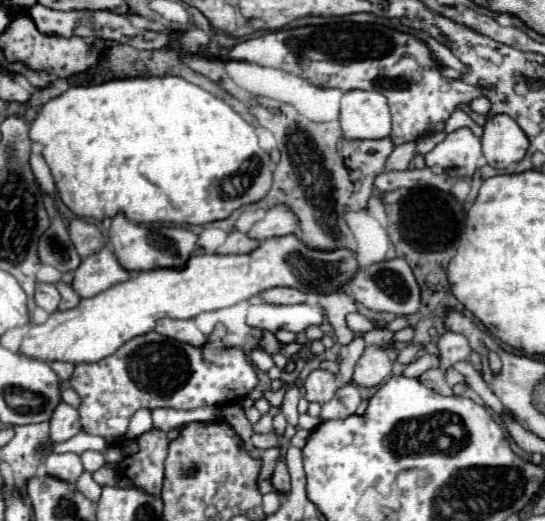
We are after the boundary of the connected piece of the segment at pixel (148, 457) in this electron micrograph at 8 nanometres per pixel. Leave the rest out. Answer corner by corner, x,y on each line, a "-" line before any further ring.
151,428
149,432
137,438
139,450
135,454
125,456
119,462
119,472
127,476
135,486
143,492
161,498
163,490
163,466
167,458
167,446
181,434
181,428
171,432
163,432

